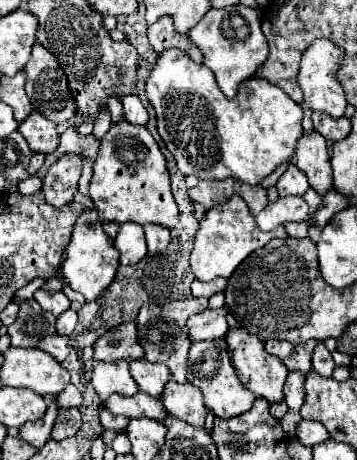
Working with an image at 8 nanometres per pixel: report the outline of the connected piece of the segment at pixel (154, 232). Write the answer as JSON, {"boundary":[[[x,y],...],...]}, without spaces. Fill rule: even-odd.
{"boundary":[[[147,225],[145,227],[145,237],[147,237],[147,245],[149,245],[149,253],[161,253],[163,249],[167,249],[171,237],[169,237],[169,229],[161,227],[161,225]]]}

